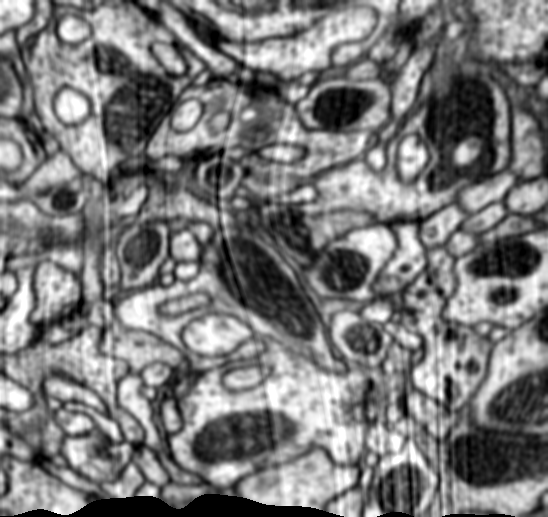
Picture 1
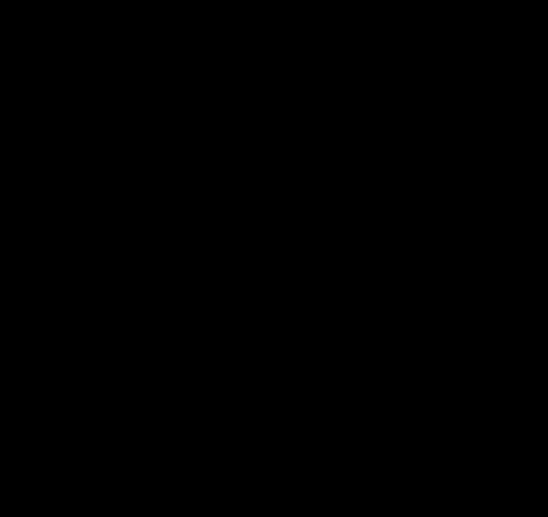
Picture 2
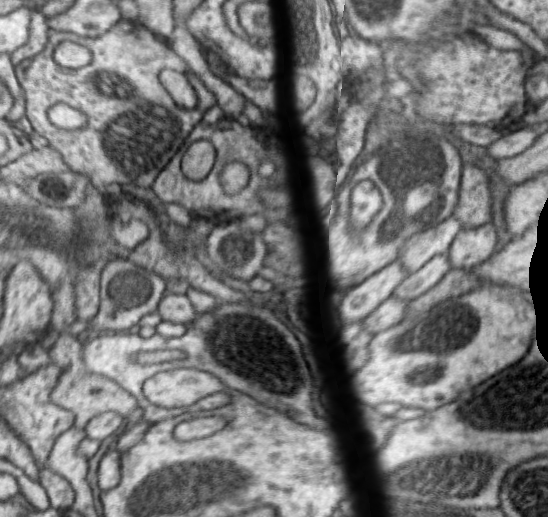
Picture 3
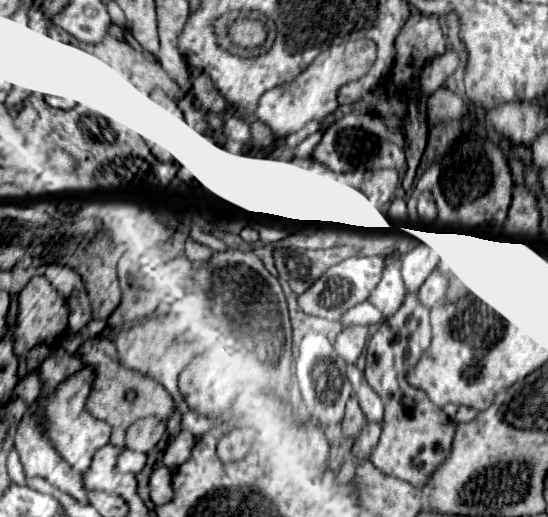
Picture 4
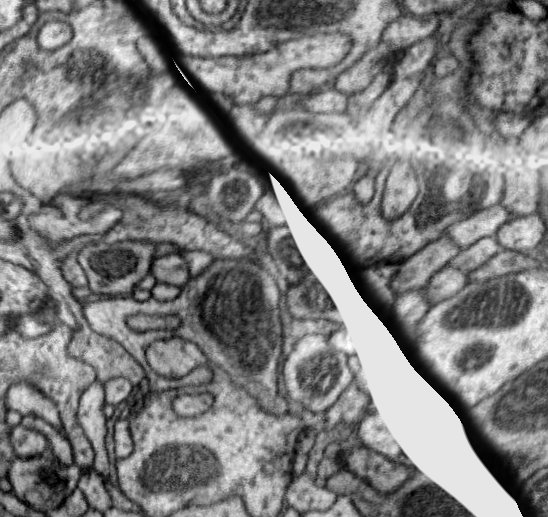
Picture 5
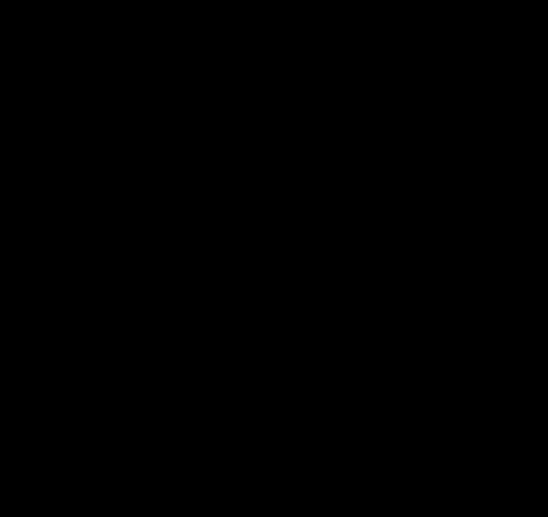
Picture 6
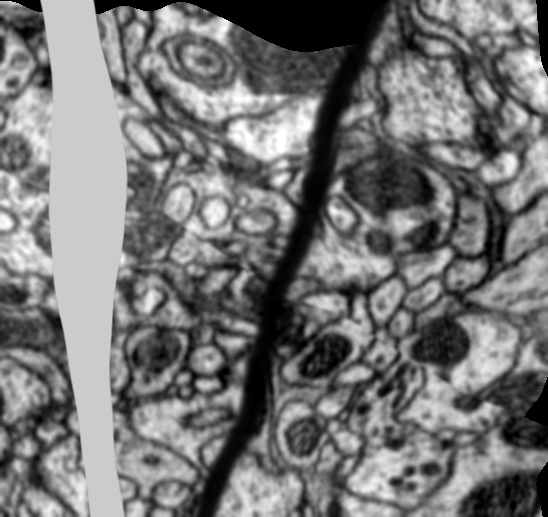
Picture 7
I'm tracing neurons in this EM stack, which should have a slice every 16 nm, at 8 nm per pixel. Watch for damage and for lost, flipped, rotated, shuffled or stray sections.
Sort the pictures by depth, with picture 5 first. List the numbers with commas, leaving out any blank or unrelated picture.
5, 1, 3, 7, 4

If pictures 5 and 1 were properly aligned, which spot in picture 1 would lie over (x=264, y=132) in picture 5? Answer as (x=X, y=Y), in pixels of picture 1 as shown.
(x=307, y=97)

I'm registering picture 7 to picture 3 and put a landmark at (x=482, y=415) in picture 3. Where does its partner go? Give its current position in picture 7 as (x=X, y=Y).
(x=525, y=436)

